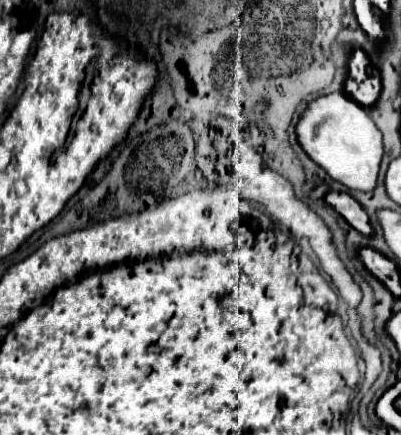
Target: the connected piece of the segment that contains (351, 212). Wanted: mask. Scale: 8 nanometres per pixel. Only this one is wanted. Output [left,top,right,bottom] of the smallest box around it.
[325,191,373,235]

